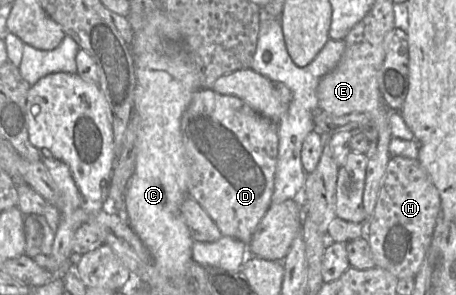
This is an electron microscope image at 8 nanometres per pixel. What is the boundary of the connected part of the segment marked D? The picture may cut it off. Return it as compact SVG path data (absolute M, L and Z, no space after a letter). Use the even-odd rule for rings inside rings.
M198 89L182 115L181 132L189 170L188 196L194 198L208 213L222 236L249 243L271 205L278 156L276 122L236 96L219 94L212 89Z

